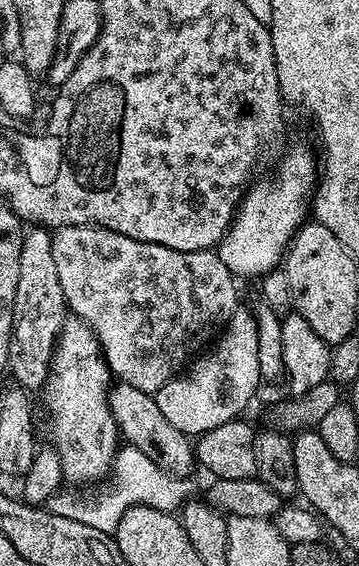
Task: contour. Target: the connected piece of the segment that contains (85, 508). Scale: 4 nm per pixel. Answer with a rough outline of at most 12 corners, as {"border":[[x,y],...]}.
{"border":[[122,445],[112,478],[93,498],[62,487],[53,514],[113,533],[133,507],[171,513],[195,494],[168,473]]}

